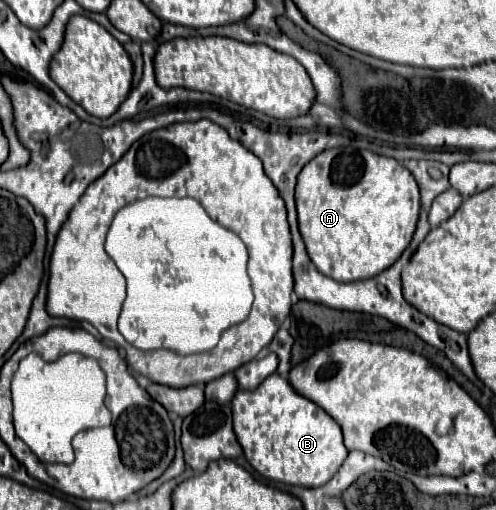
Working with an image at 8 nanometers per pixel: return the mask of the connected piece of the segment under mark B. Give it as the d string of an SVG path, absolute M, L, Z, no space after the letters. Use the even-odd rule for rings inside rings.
M271 374L255 390L239 390L231 402L233 430L249 464L267 480L323 486L337 474L349 450L343 444L341 426L315 402L295 392L291 382Z

